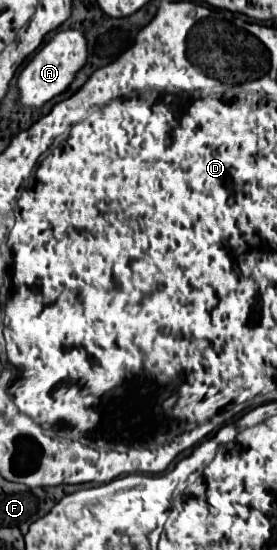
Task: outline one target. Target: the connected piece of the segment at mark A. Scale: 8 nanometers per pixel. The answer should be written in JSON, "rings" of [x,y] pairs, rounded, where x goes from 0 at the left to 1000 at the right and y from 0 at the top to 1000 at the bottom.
{"rings":[[[217,56],[202,60],[152,89],[116,104],[116,111],[87,122],[65,140],[72,187],[94,195],[152,195],[188,176],[231,169],[260,151],[274,129],[310,115],[310,67],[289,56]]]}

